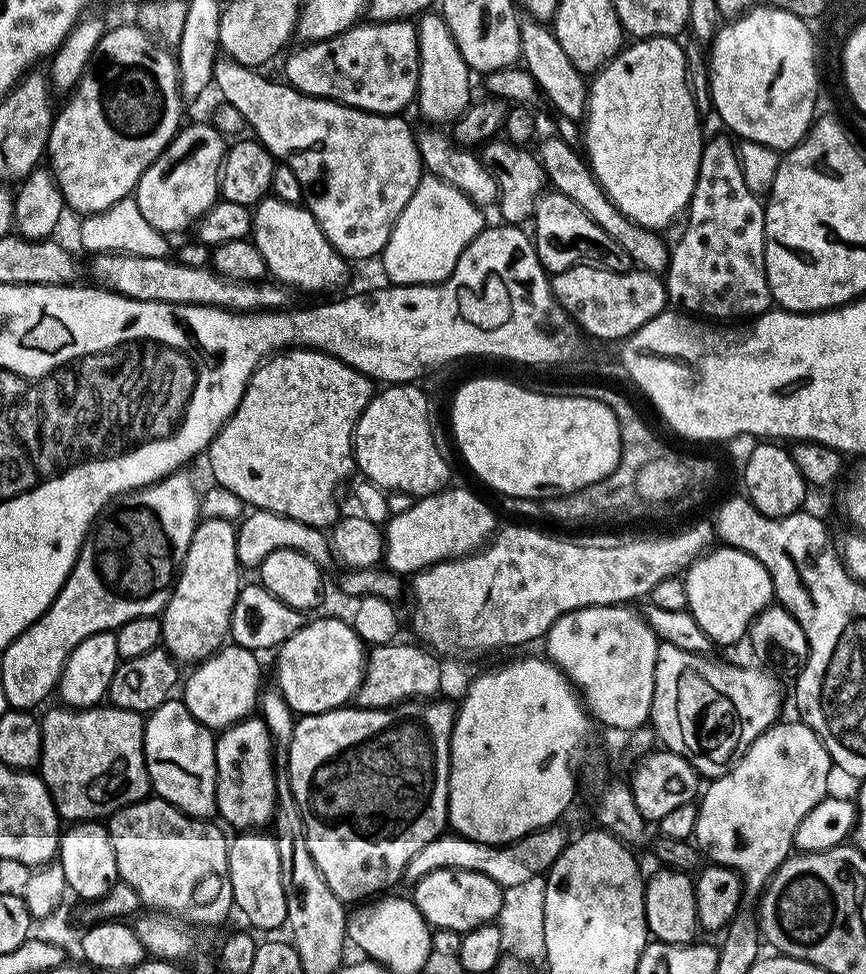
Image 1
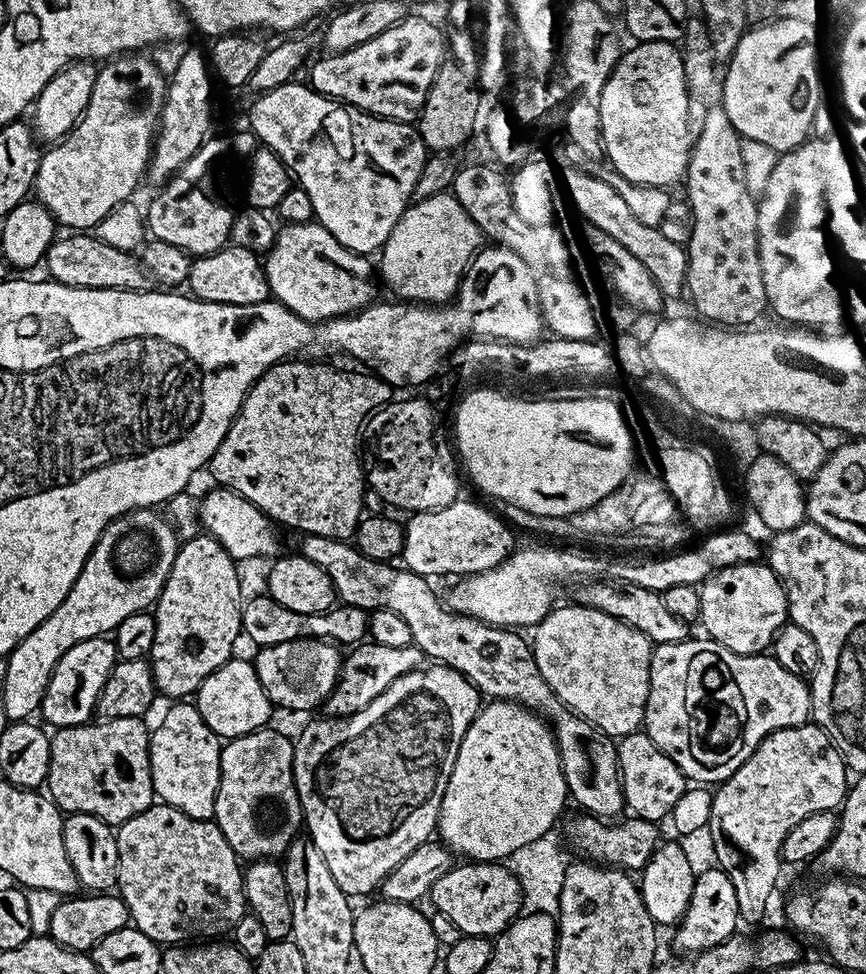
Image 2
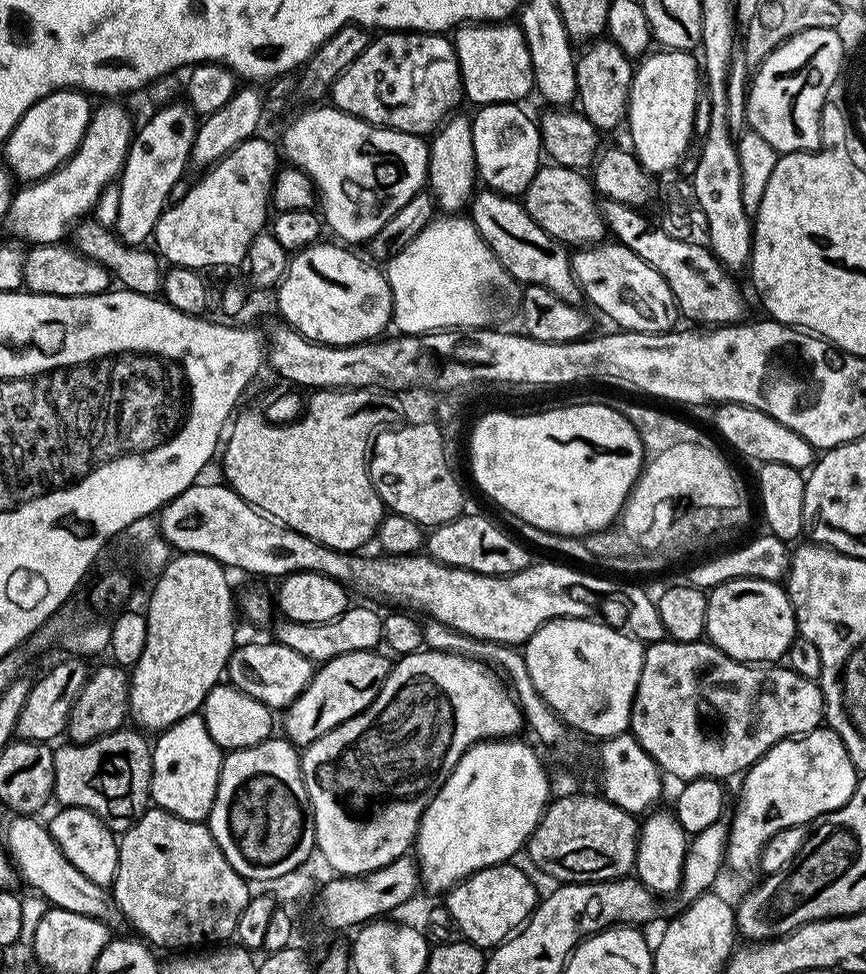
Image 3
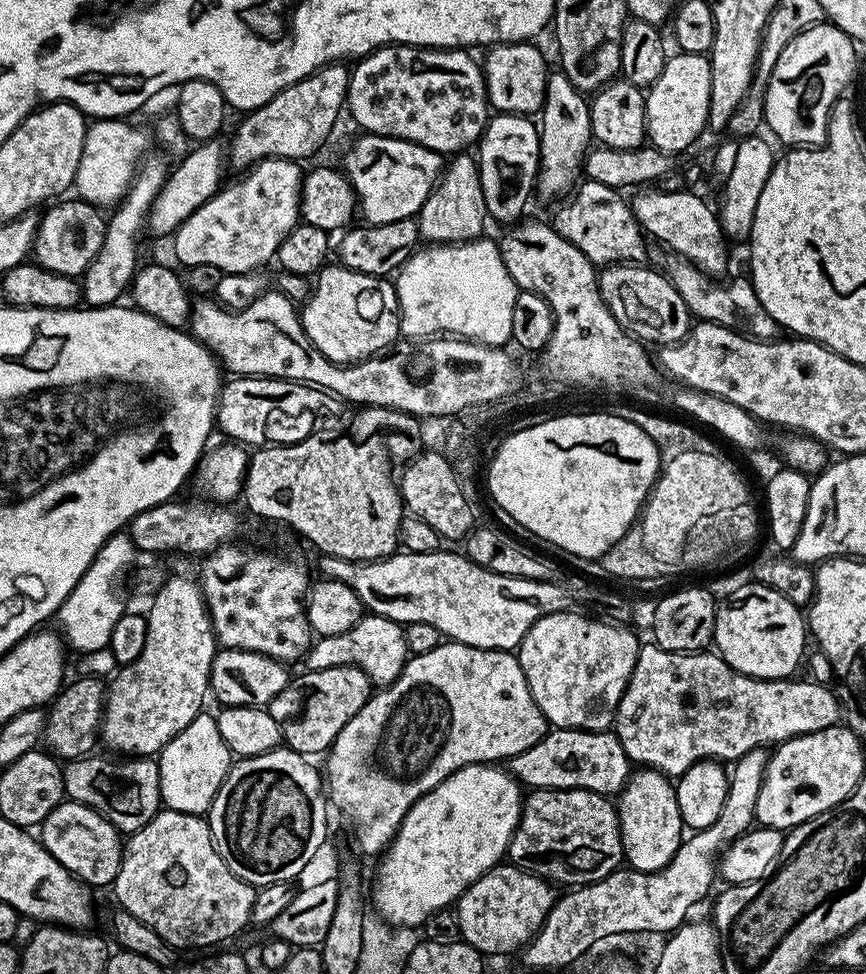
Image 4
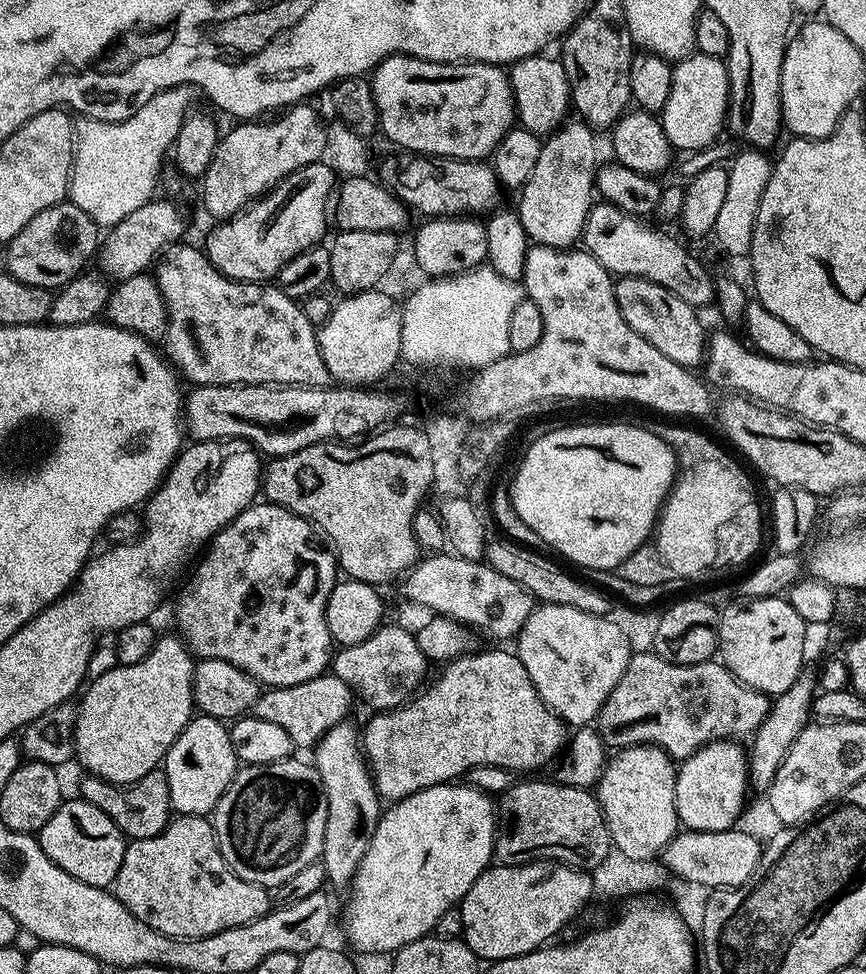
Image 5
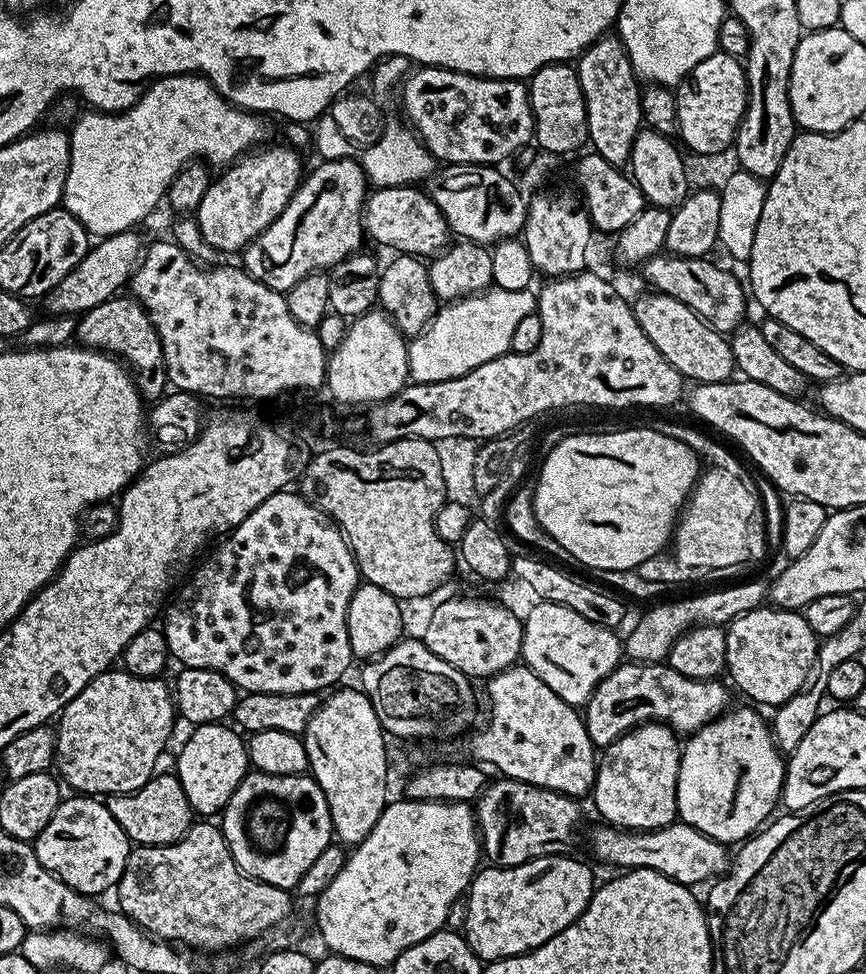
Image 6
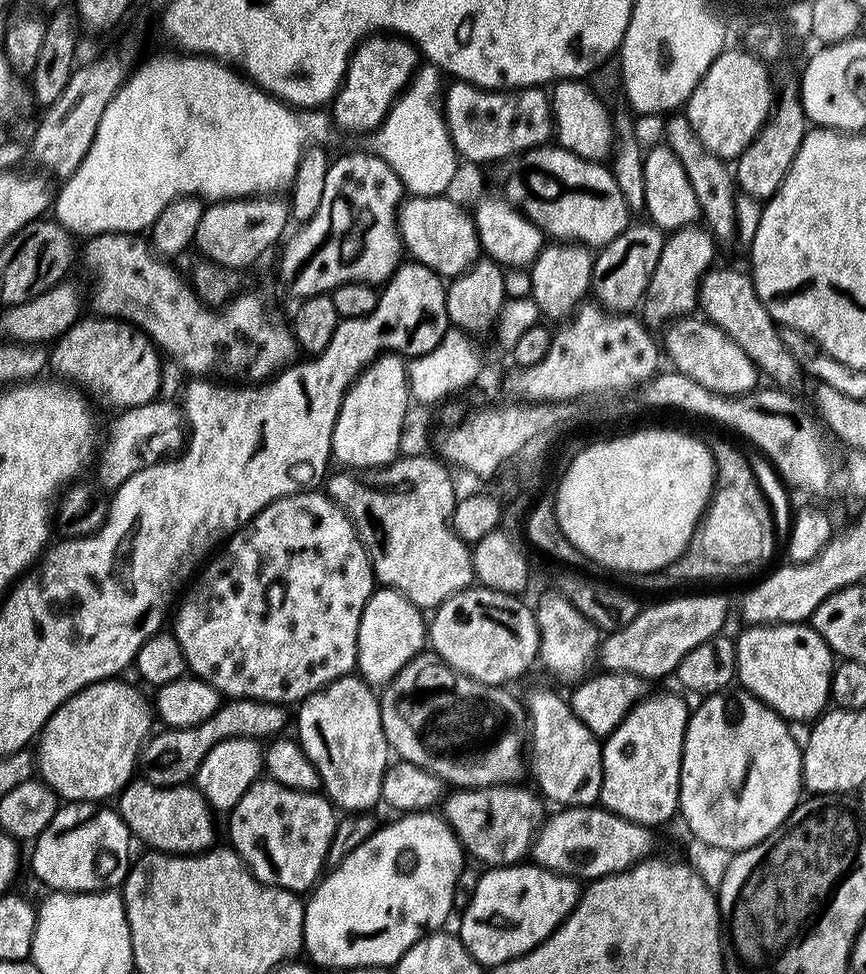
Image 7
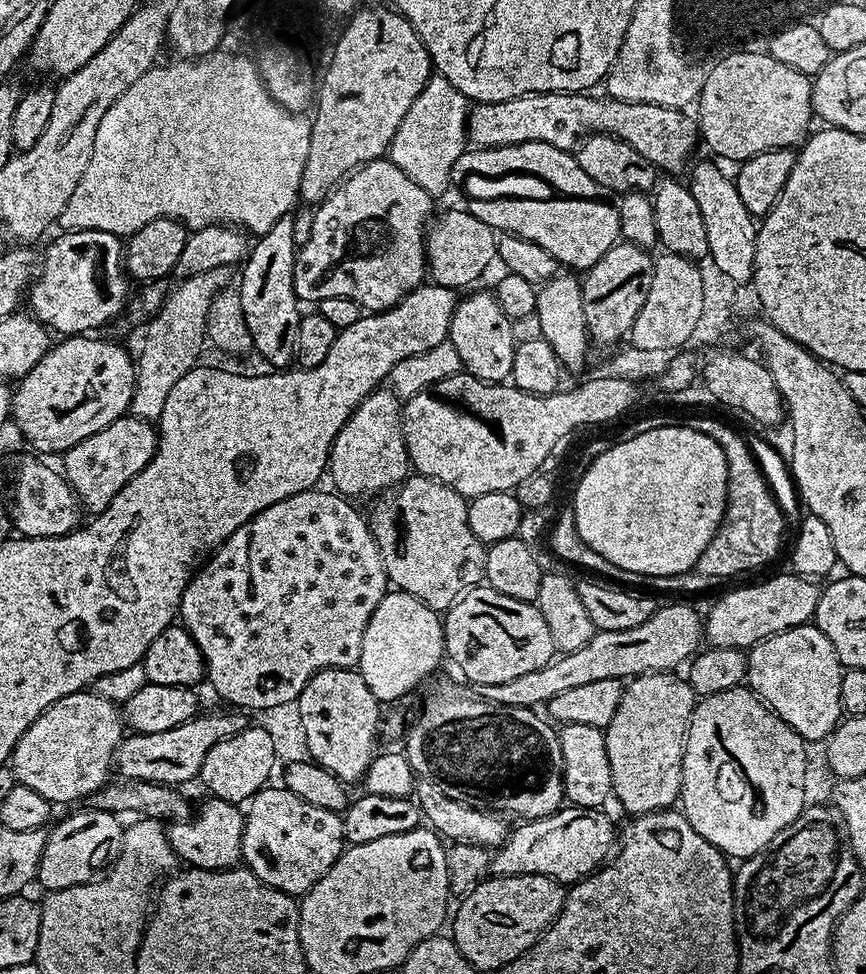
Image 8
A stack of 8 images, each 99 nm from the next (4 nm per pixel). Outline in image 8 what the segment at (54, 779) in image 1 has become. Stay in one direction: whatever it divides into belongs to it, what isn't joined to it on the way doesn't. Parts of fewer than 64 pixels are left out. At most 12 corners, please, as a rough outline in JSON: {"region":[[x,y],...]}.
{"region":[[217,796],[167,825],[187,867],[235,868],[245,813]]}

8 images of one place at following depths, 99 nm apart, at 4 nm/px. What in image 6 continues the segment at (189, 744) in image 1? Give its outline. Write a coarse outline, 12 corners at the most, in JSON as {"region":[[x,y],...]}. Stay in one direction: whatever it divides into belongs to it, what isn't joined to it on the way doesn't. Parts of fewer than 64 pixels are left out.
{"region":[[195,725],[176,756],[193,813],[223,813],[250,771],[245,737]]}

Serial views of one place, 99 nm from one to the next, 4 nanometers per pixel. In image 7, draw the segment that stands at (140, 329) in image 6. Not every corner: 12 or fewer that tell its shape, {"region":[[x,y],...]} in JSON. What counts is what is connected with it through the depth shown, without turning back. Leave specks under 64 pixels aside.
{"region":[[85,315],[48,363],[115,410],[160,396],[162,353],[124,320]]}

